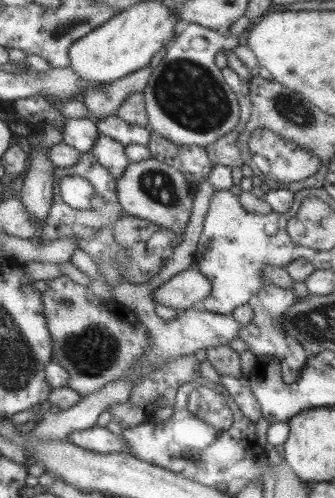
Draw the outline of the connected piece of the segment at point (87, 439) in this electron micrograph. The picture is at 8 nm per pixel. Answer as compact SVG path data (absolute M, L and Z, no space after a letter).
M94 426L84 431L72 431L69 441L77 447L95 453L121 453L127 451L122 435L115 435L105 427Z

